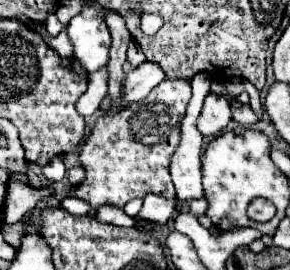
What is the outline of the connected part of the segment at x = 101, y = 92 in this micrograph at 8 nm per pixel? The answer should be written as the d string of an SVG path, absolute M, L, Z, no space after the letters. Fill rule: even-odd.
M95 71L93 75L89 75L87 91L77 101L77 111L85 117L97 113L105 95L107 95L107 71Z

